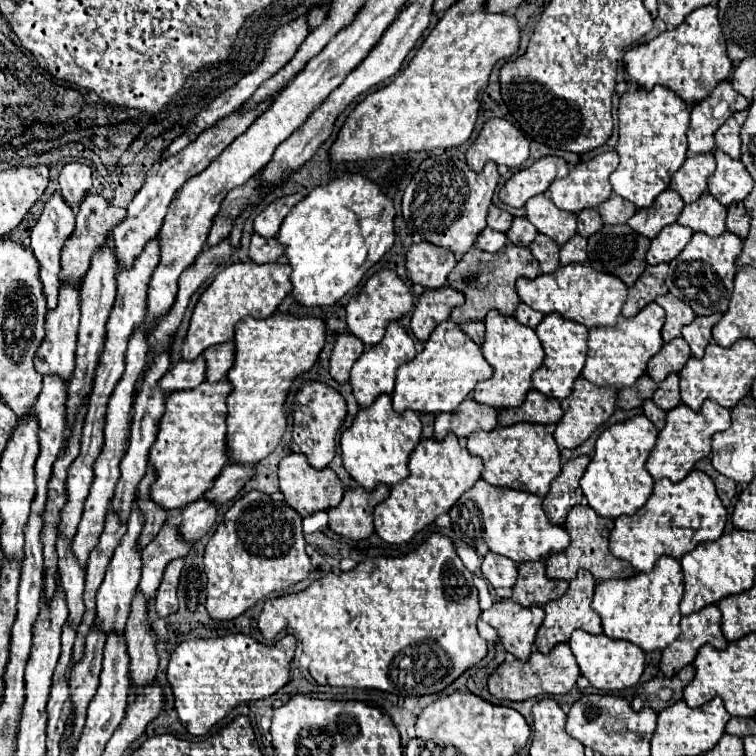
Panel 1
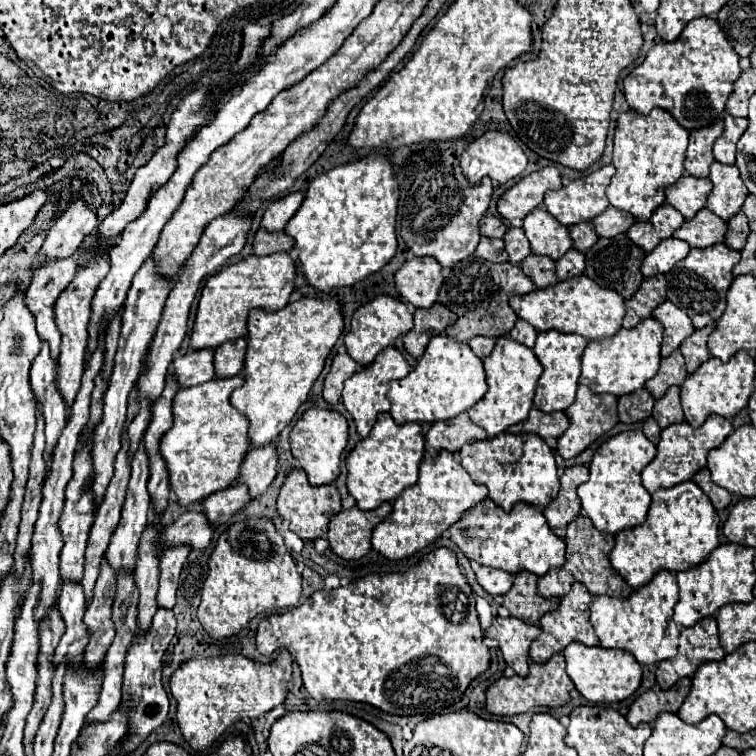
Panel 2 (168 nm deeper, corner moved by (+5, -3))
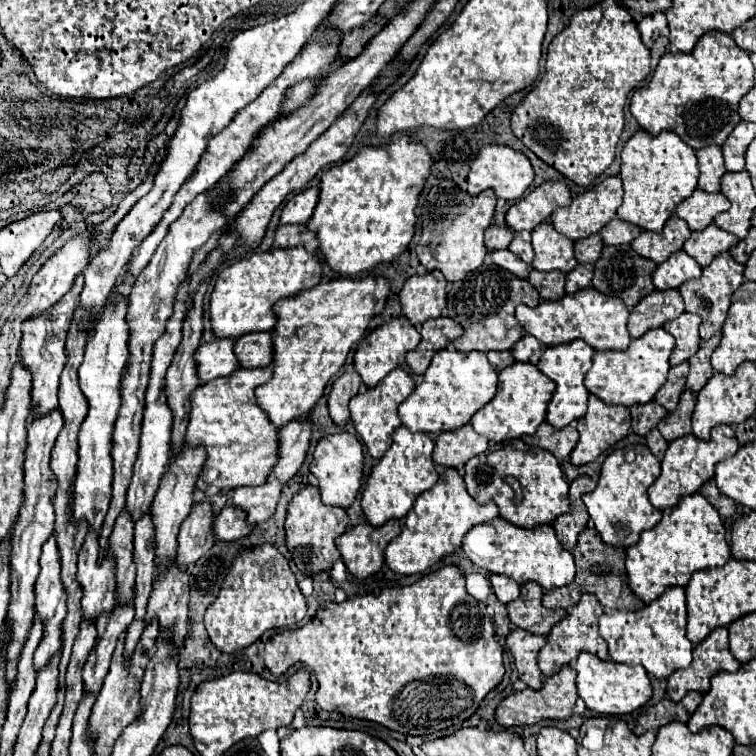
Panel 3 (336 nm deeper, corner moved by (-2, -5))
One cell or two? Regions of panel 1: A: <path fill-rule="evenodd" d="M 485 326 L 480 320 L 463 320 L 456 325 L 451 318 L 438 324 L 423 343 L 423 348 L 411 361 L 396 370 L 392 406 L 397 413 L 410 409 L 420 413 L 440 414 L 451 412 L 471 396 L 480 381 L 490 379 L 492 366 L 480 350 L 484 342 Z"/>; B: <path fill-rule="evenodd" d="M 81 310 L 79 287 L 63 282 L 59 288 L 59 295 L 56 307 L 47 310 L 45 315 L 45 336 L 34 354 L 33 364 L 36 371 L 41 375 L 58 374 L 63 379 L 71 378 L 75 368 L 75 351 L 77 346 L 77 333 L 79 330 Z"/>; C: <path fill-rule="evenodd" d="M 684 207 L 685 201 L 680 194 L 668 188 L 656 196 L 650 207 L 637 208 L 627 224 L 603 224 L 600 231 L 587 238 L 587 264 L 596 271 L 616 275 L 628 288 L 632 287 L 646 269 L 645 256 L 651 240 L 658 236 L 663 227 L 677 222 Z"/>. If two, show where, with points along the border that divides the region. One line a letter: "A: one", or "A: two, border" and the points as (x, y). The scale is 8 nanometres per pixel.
A: two, border (458, 326), (469, 336), (479, 346)
B: one
C: two, border (627, 223), (633, 230), (651, 239)

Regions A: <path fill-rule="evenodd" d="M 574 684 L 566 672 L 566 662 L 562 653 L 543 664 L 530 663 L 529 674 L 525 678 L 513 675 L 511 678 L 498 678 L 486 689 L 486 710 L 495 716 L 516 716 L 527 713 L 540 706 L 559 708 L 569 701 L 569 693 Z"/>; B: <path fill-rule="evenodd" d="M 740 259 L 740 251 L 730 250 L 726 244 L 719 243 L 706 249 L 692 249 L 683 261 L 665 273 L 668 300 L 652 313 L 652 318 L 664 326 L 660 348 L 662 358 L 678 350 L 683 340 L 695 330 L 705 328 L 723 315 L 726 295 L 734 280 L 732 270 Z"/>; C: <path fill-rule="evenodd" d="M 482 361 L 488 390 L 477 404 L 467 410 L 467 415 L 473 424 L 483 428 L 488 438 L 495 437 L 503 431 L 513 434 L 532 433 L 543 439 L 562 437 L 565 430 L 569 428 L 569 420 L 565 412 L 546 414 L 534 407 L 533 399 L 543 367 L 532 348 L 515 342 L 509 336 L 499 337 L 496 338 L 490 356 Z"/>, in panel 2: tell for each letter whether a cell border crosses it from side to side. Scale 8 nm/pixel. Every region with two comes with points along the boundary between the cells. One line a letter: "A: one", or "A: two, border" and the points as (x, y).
A: one
B: two, border (668, 300), (672, 301), (688, 315), (696, 329)
C: two, border (533, 406), (525, 420), (514, 423), (508, 430)

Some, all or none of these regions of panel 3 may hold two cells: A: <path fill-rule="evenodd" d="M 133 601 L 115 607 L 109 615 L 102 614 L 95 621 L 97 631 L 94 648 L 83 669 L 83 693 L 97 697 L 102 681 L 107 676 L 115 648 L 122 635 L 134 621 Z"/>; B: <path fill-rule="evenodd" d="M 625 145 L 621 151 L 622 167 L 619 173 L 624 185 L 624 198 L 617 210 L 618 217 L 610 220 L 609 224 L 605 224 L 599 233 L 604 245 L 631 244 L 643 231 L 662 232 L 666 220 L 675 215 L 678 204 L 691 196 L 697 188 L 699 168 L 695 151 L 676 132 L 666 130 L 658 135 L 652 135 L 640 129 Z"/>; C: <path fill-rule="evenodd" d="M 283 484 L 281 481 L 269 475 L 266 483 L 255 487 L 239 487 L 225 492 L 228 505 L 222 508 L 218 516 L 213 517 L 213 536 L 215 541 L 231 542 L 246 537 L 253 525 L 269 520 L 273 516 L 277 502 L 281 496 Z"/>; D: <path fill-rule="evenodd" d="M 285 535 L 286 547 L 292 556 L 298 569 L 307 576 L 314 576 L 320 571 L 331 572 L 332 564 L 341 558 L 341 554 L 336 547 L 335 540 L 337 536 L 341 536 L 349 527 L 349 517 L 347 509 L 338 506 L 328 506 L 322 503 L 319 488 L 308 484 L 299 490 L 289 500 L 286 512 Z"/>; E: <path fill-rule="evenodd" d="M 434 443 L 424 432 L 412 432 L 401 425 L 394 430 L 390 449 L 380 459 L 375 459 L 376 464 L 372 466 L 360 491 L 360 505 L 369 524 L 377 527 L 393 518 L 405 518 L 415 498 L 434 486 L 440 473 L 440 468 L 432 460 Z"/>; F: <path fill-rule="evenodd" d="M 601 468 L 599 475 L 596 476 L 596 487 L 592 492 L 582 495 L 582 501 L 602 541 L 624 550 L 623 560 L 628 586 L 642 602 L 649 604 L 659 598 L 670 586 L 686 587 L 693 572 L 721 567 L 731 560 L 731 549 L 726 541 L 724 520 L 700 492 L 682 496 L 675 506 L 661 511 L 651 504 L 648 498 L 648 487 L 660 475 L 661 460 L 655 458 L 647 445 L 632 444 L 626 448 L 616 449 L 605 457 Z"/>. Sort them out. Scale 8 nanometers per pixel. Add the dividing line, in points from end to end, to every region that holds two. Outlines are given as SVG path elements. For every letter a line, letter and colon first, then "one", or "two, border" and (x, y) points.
A: one
B: two, border (617, 217), (635, 223), (642, 231)
C: two, border (228, 504), (239, 507), (244, 512), (245, 519), (252, 525)
D: one
E: one
F: two, border (661, 511), (660, 519), (652, 527), (645, 529), (639, 535), (637, 541), (624, 550)

